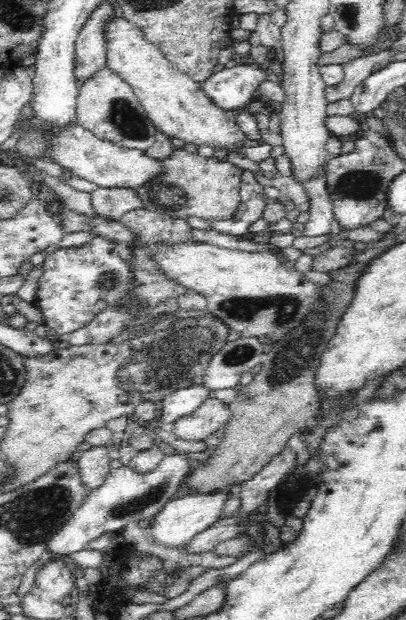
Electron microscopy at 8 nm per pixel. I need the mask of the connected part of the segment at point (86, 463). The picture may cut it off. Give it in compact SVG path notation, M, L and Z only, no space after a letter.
M99 445L76 455L75 462L79 468L79 474L89 491L103 483L104 477L112 470L109 466L111 463L109 452L108 445Z

